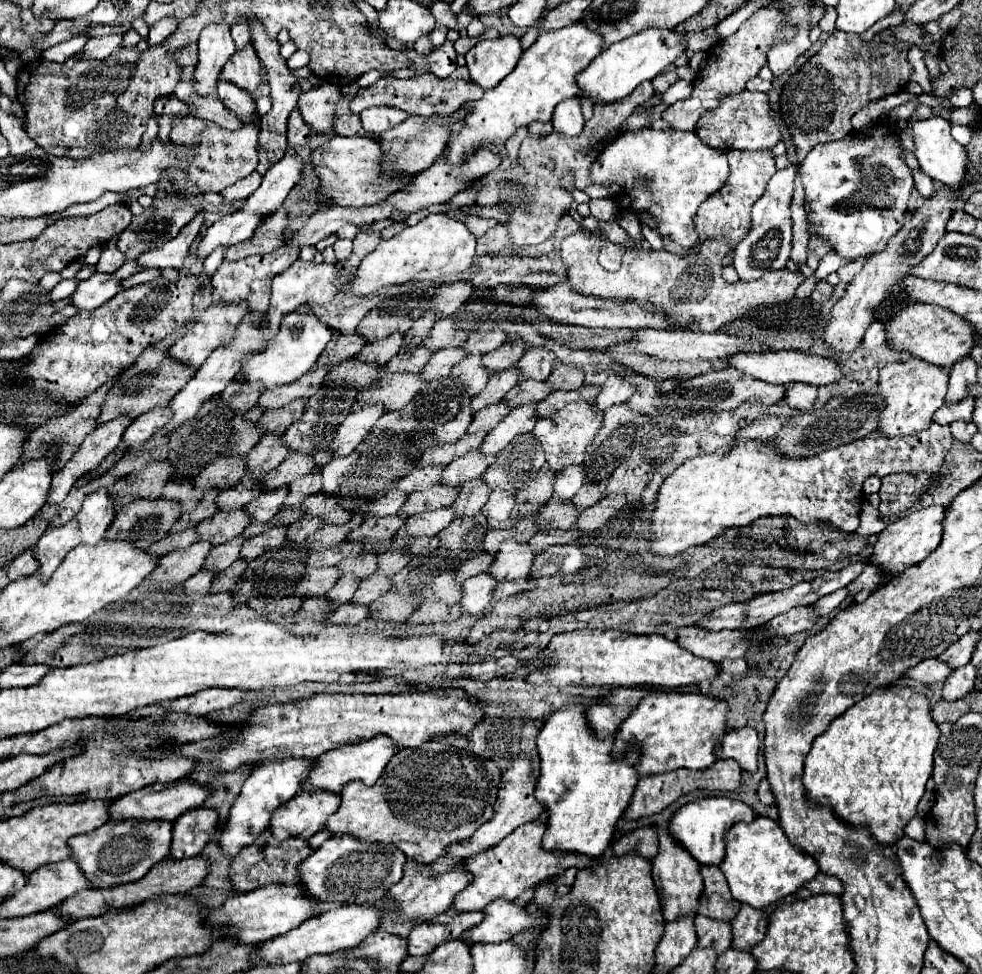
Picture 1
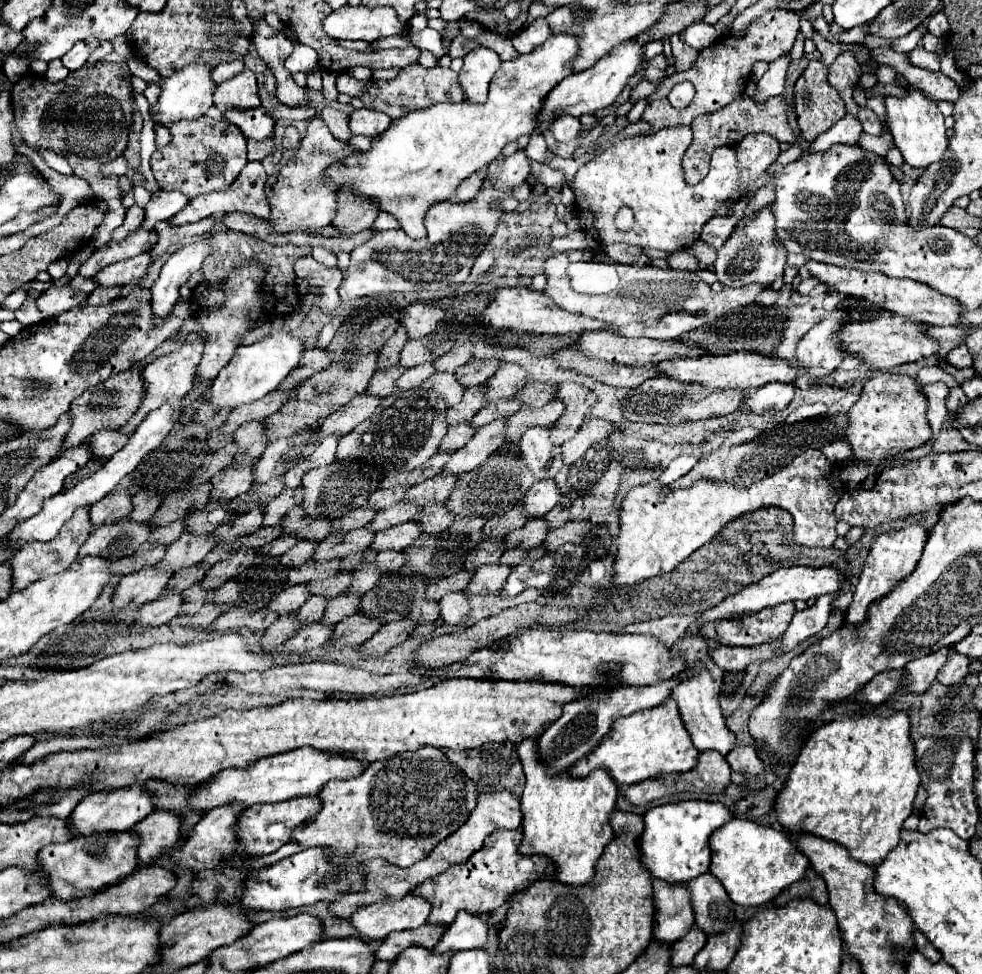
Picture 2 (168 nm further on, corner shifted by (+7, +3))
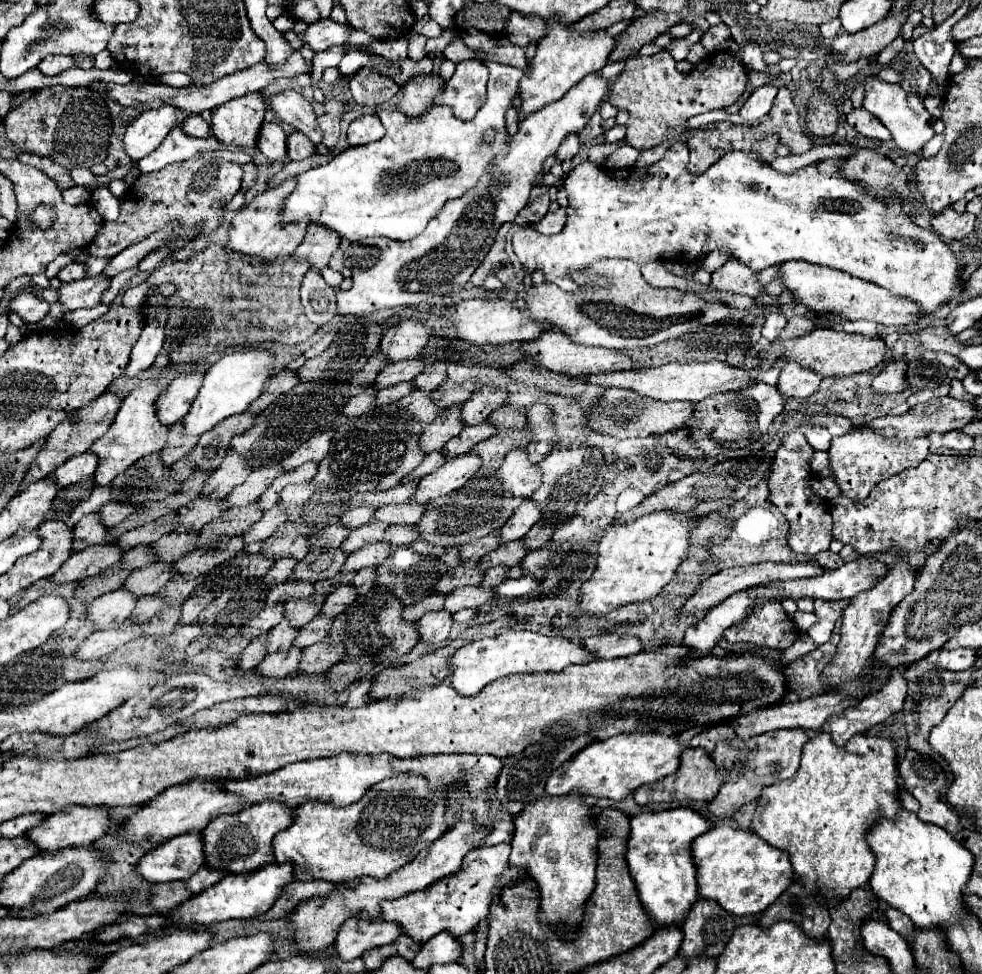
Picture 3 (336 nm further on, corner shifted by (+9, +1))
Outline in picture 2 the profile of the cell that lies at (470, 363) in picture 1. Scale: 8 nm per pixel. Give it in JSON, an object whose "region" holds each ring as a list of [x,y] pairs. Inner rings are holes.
{"region":[[[444,372],[444,374],[432,374],[424,384],[422,384],[424,390],[432,390],[436,392],[444,402],[446,406],[454,406],[462,394],[464,394],[464,386],[460,386],[460,382],[456,380],[454,374],[450,372]]]}

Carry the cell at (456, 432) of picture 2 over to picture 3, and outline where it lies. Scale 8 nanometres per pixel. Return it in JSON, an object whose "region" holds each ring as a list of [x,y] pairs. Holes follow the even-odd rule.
{"region":[[[436,450],[436,452],[430,452],[430,454],[426,454],[426,458],[424,458],[424,462],[414,470],[414,472],[410,472],[406,478],[404,478],[404,482],[406,480],[410,480],[410,478],[414,478],[414,480],[420,480],[420,478],[424,478],[426,474],[432,474],[434,470],[438,470],[442,464],[446,462],[446,456],[444,456],[444,450]]]}

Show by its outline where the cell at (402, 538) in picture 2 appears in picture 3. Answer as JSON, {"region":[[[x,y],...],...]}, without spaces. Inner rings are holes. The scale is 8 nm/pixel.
{"region":[[[386,542],[368,544],[368,546],[360,548],[358,552],[352,552],[348,556],[348,560],[344,562],[342,570],[356,572],[356,570],[362,570],[362,568],[368,568],[368,566],[380,566],[388,558],[390,552],[392,552],[392,546],[388,546]]]}

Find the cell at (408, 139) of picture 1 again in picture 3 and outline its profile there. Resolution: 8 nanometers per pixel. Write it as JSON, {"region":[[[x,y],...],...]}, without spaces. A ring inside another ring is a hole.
{"region":[[[310,224],[304,242],[296,248],[294,258],[302,258],[310,262],[310,268],[320,272],[324,266],[328,266],[330,256],[338,250],[340,236],[336,232],[328,232],[328,228],[322,228],[320,224]]]}

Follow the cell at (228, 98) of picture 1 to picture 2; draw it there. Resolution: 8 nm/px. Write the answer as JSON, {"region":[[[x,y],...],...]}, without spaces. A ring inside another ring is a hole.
{"region":[[[264,108],[254,110],[226,110],[224,118],[238,126],[246,138],[266,140],[274,134],[274,118]]]}

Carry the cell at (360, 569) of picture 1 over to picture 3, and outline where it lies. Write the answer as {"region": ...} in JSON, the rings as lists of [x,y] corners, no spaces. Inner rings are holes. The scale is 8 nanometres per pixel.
{"region":[[[310,596],[310,598],[298,598],[298,600],[288,600],[286,602],[286,616],[296,624],[296,628],[302,628],[306,622],[310,622],[324,604],[326,596]]]}

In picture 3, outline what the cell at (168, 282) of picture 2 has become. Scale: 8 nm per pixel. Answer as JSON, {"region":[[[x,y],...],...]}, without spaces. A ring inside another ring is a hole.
{"region":[[[160,304],[156,308],[154,320],[146,322],[138,342],[132,348],[130,364],[126,368],[126,378],[134,378],[142,370],[146,370],[146,368],[150,368],[154,364],[154,360],[156,360],[156,356],[158,356],[158,352],[160,352],[160,348],[164,344],[166,322],[168,322],[168,306]]]}

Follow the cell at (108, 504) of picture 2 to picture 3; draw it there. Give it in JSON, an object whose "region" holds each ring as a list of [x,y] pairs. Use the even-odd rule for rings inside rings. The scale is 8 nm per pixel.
{"region":[[[98,512],[86,514],[76,526],[74,526],[74,550],[84,550],[92,544],[104,544],[106,542],[106,526],[102,524],[102,518]]]}

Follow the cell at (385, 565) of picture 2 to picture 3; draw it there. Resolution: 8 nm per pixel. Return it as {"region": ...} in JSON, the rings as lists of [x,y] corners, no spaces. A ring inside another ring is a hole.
{"region":[[[362,568],[352,580],[352,584],[360,588],[360,594],[366,594],[374,586],[374,582],[376,582],[376,568]]]}

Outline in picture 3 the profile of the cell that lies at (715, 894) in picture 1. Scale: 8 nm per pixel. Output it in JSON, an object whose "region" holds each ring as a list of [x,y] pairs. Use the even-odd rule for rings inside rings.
{"region":[[[698,898],[682,924],[684,940],[678,954],[684,958],[718,958],[732,930],[734,920],[718,902]]]}

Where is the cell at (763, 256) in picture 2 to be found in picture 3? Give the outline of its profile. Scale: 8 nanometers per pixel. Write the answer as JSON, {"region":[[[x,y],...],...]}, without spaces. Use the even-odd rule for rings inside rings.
{"region":[[[730,258],[724,266],[712,272],[712,288],[728,290],[734,294],[746,294],[752,298],[762,296],[764,286],[756,280],[756,272],[736,258]]]}

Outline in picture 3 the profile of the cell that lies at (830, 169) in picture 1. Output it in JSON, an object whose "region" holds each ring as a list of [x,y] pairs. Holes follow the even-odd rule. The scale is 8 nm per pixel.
{"region":[[[676,142],[674,146],[670,146],[664,154],[662,160],[646,166],[646,168],[638,168],[638,166],[632,166],[632,168],[622,168],[622,170],[610,170],[610,168],[602,168],[602,166],[594,166],[592,162],[582,162],[578,164],[566,178],[564,178],[564,190],[568,192],[570,196],[570,204],[566,208],[568,212],[568,218],[566,218],[566,228],[556,234],[556,236],[542,236],[530,228],[522,228],[518,230],[514,236],[512,236],[512,246],[514,246],[514,252],[516,256],[520,258],[522,266],[530,272],[534,272],[536,268],[544,270],[546,274],[546,280],[554,282],[558,278],[564,278],[568,276],[568,272],[572,270],[578,270],[578,268],[586,268],[586,266],[592,266],[594,262],[598,262],[600,258],[630,258],[632,262],[636,264],[642,264],[642,262],[648,262],[648,260],[674,260],[674,262],[692,262],[694,258],[698,258],[700,254],[706,254],[706,252],[712,252],[712,250],[722,250],[726,248],[730,252],[730,256],[738,258],[740,262],[744,264],[750,264],[752,270],[764,270],[768,266],[774,266],[774,264],[782,264],[782,262],[788,262],[788,260],[806,260],[806,262],[812,262],[812,264],[820,264],[820,266],[828,266],[828,268],[836,268],[836,270],[842,270],[842,272],[848,272],[850,276],[856,276],[856,278],[862,278],[862,280],[868,280],[868,282],[874,282],[890,292],[896,292],[896,296],[904,296],[904,298],[910,298],[910,300],[916,300],[924,312],[936,312],[940,308],[944,308],[948,302],[960,298],[966,282],[962,280],[962,266],[958,262],[958,254],[950,248],[950,244],[946,244],[938,234],[930,232],[930,230],[924,230],[922,226],[918,226],[910,216],[904,214],[902,210],[902,204],[896,196],[892,196],[890,192],[884,196],[884,198],[878,198],[878,196],[870,196],[866,188],[862,188],[858,182],[854,180],[848,180],[844,174],[842,174],[842,164],[844,164],[844,158],[832,158],[832,160],[820,160],[820,162],[814,162],[810,166],[804,166],[792,174],[782,174],[782,172],[776,172],[770,164],[764,164],[760,160],[754,160],[750,154],[746,152],[728,152],[724,154],[716,164],[712,164],[704,174],[690,174],[687,169],[687,159],[689,159],[689,149],[686,142]]]}

